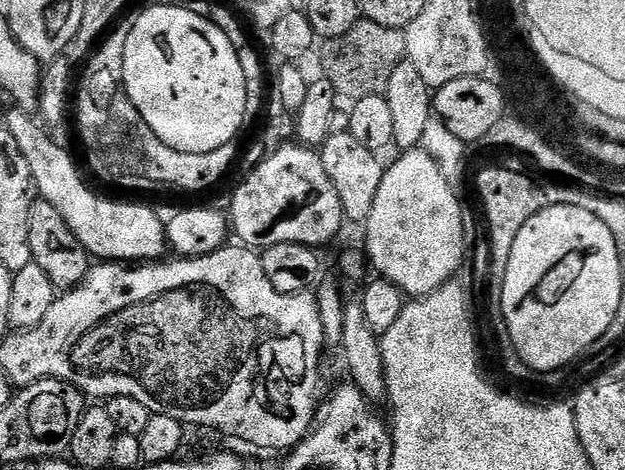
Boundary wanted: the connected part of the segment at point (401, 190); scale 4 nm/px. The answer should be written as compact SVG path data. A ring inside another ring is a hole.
M415 148L399 153L399 158L394 163L385 167L382 183L380 184L380 192L376 192L376 204L372 204L372 212L365 220L364 229L366 229L366 246L364 245L364 253L368 259L369 265L378 269L377 273L383 278L387 278L392 284L396 284L396 288L402 290L403 295L409 296L411 299L424 298L426 295L436 292L445 282L449 282L451 278L459 273L458 270L462 266L462 261L466 258L466 222L462 219L462 206L458 203L458 198L454 195L455 187L442 174L442 170L436 164L436 160L432 160L432 156L428 151Z

